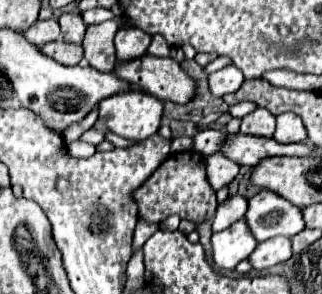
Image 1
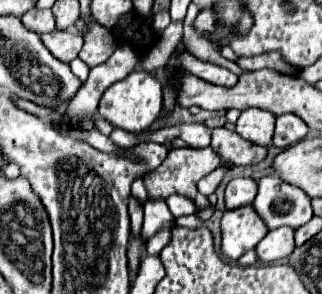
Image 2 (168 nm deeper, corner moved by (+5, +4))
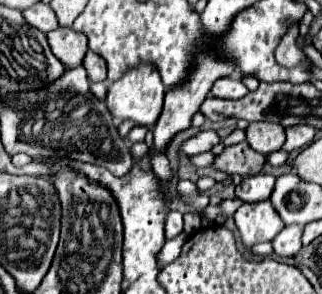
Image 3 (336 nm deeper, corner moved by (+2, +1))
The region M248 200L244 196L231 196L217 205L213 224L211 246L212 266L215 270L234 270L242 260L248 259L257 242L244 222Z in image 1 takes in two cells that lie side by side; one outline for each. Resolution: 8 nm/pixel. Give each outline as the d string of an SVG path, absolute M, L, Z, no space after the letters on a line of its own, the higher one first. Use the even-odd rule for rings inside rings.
M231 196L224 202L217 205L215 215L210 222L213 224L211 230L213 233L222 232L231 227L238 220L244 219L248 208L248 200L244 196Z
M241 219L226 230L213 233L211 246L215 270L234 270L239 262L248 259L257 242L244 219Z

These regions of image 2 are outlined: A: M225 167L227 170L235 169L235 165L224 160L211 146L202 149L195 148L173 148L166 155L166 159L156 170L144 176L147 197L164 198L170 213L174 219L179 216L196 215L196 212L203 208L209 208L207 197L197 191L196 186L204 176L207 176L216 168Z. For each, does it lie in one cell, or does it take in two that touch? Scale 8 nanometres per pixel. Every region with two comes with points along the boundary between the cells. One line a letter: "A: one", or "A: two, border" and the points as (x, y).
A: two, border (165, 199), (172, 193), (180, 193), (187, 195), (200, 209)

